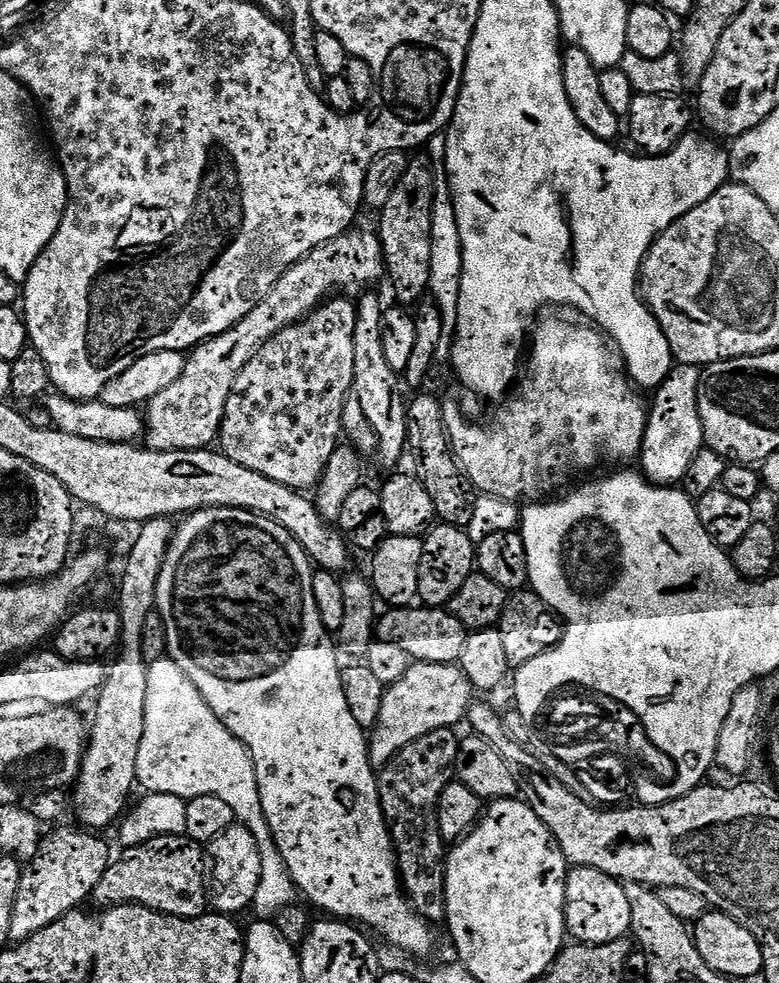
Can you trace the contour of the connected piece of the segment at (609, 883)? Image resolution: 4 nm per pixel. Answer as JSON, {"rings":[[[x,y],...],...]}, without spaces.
{"rings":[[[573,867],[564,878],[564,924],[567,935],[581,944],[609,944],[615,940],[625,939],[629,935],[628,928],[630,932],[633,927],[634,915],[632,916],[632,904],[624,893],[624,887],[621,881],[597,868]]]}

